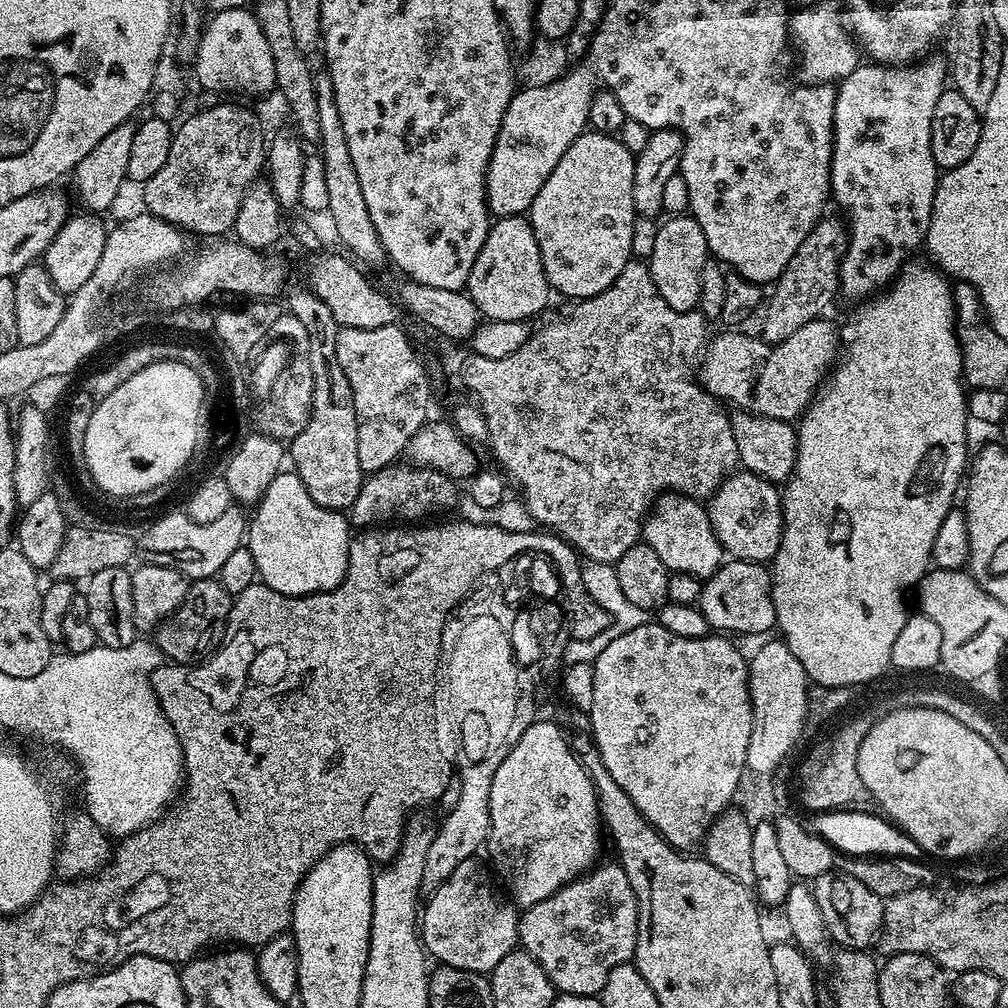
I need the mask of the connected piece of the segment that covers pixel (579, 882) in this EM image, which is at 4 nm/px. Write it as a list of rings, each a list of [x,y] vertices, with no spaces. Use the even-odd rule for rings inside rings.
[[[603,862],[597,863],[595,867],[584,873],[582,876],[577,876],[575,880],[569,881],[568,884],[564,884],[557,889],[556,892],[550,894],[548,898],[542,900],[523,909],[518,916],[518,944],[525,952],[529,952],[532,957],[538,962],[538,966],[542,968],[546,974],[546,978],[551,982],[553,989],[557,993],[565,996],[596,996],[601,989],[604,988],[605,978],[608,976],[609,969],[619,964],[629,963],[630,957],[628,956],[632,952],[632,948],[637,947],[635,938],[636,931],[636,896],[632,893],[632,887],[630,882],[626,878],[626,874],[620,869],[619,863],[612,862],[612,864],[603,864]]]

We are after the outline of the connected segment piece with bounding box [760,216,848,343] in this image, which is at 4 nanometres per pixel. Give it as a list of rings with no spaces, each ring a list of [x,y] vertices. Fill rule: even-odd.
[[[821,217],[811,228],[810,234],[802,240],[797,253],[790,258],[786,269],[773,283],[771,296],[767,297],[762,311],[760,336],[768,343],[786,340],[800,326],[819,319],[839,293],[840,264],[847,252],[847,229],[840,219]]]

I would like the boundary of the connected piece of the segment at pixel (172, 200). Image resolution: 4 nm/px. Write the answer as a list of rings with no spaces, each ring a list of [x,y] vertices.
[[[232,102],[236,104],[219,104],[213,103],[211,106],[201,107],[201,112],[193,114],[189,120],[181,119],[178,127],[175,129],[172,137],[172,149],[170,150],[170,158],[166,158],[166,166],[162,166],[162,170],[158,170],[158,174],[154,174],[154,178],[150,178],[142,185],[142,192],[144,192],[144,204],[147,215],[157,216],[166,222],[176,225],[181,230],[187,230],[189,233],[197,232],[200,236],[208,236],[204,238],[220,238],[225,234],[231,233],[236,226],[236,219],[238,218],[238,206],[242,206],[242,198],[246,194],[246,190],[254,181],[261,175],[262,169],[266,164],[266,135],[264,136],[264,128],[260,125],[260,120],[248,108],[243,108],[243,103]]]

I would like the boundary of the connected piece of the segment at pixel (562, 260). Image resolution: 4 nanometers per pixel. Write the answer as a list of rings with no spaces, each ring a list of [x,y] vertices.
[[[586,130],[569,146],[542,188],[534,198],[530,209],[532,229],[538,238],[538,250],[542,254],[542,266],[553,293],[561,292],[576,300],[587,300],[606,290],[622,274],[628,261],[633,259],[632,239],[636,207],[634,206],[634,153],[616,136],[604,132]]]

